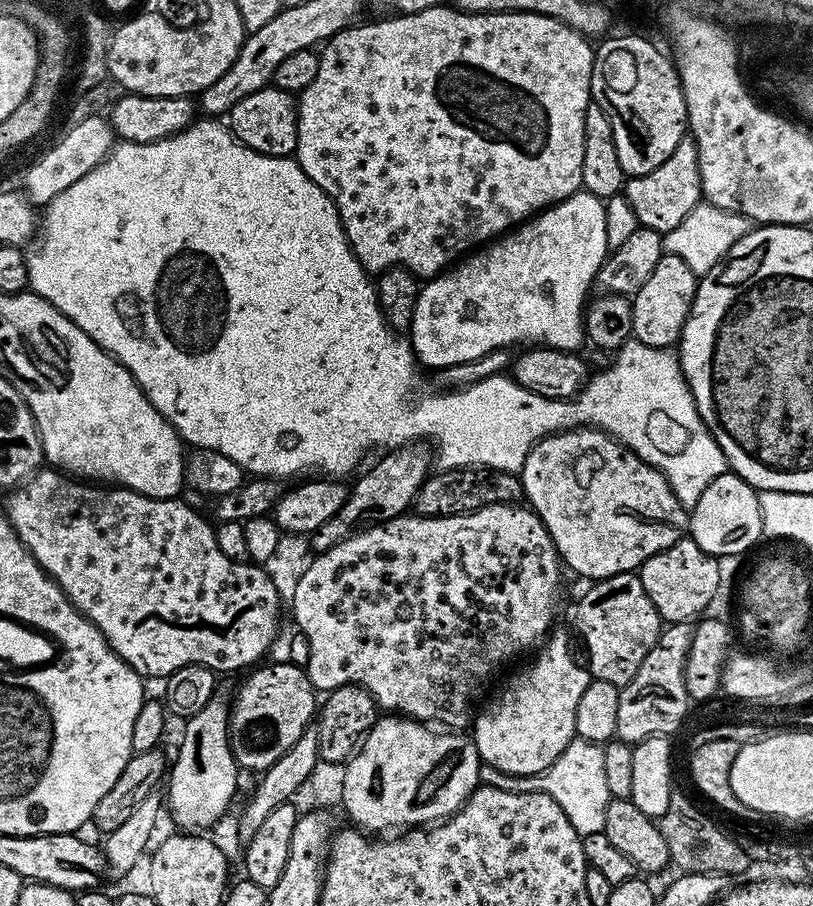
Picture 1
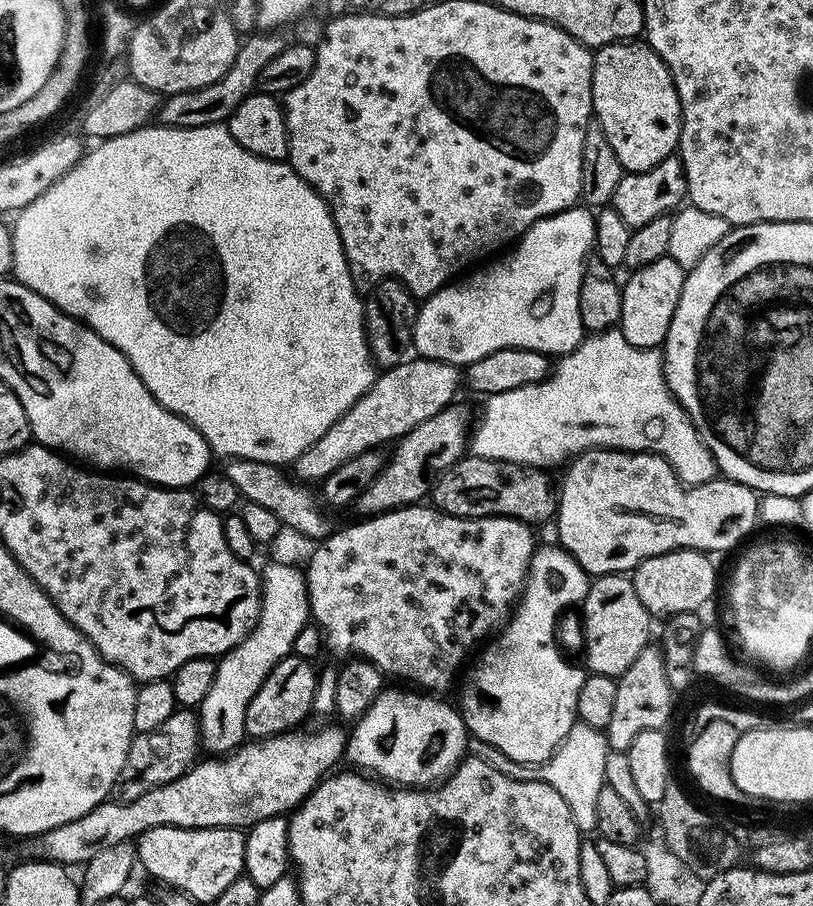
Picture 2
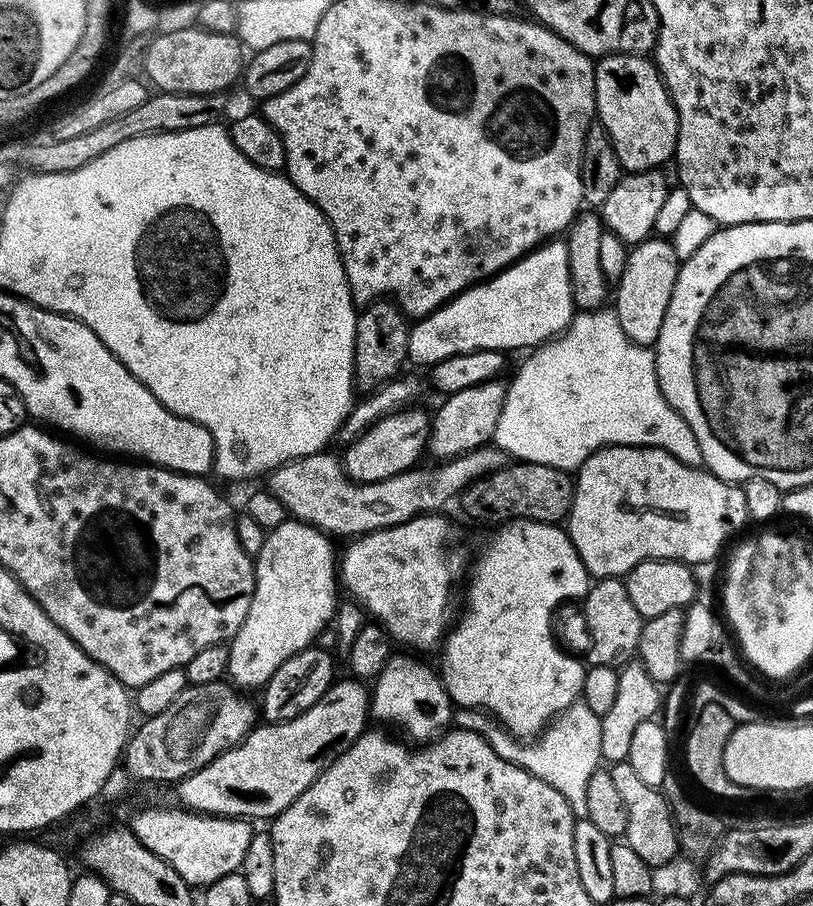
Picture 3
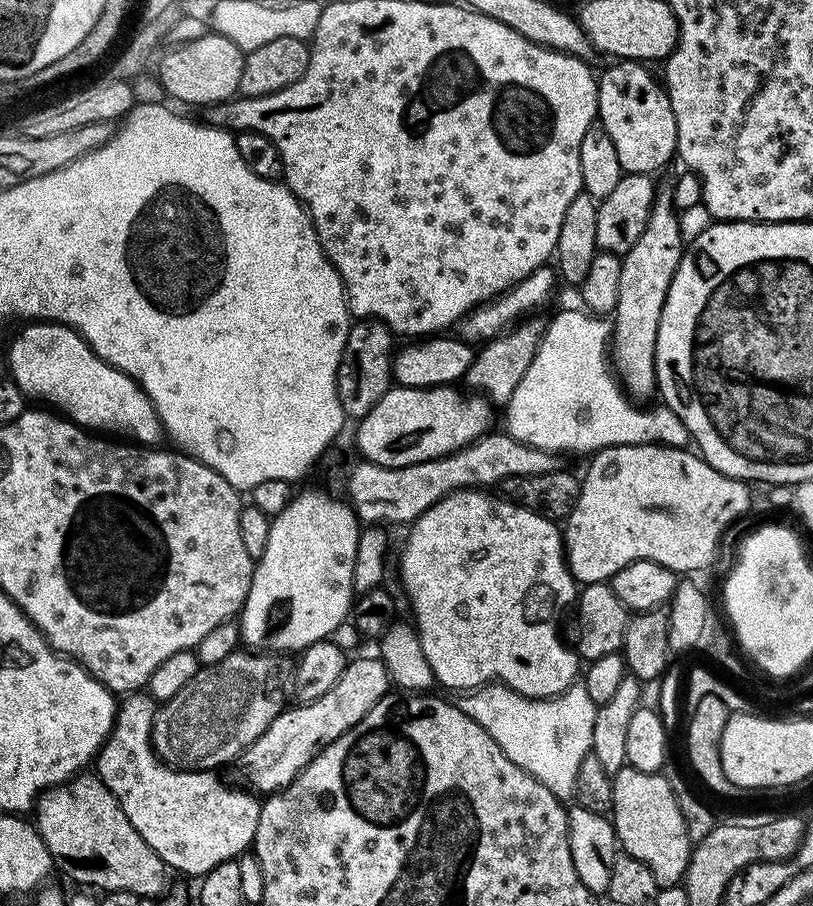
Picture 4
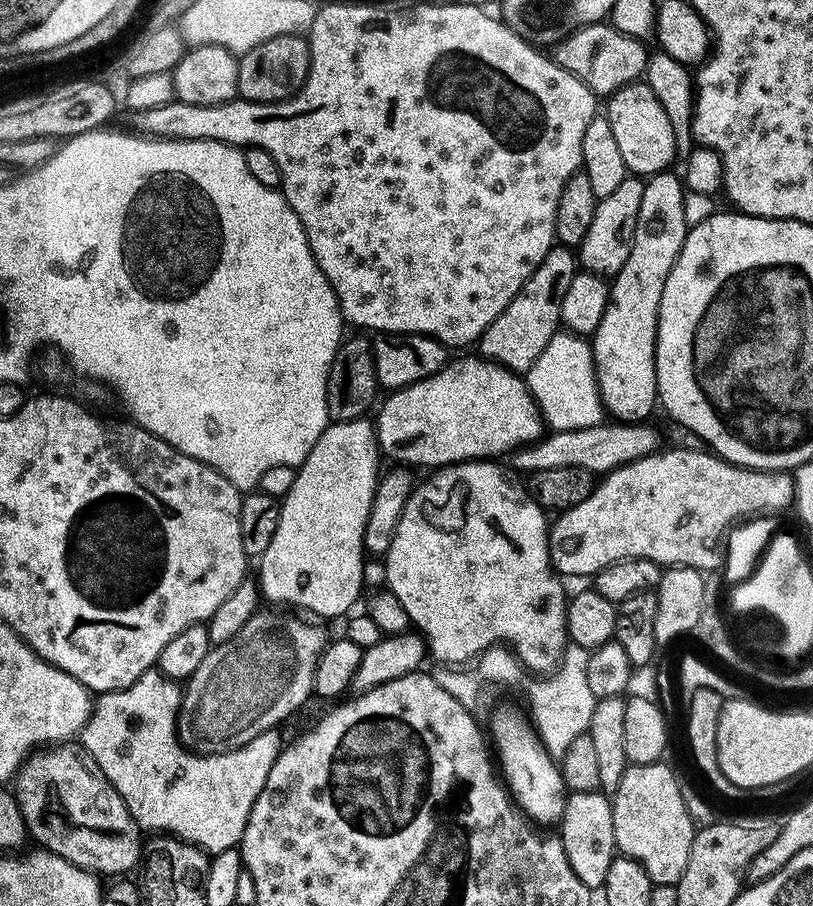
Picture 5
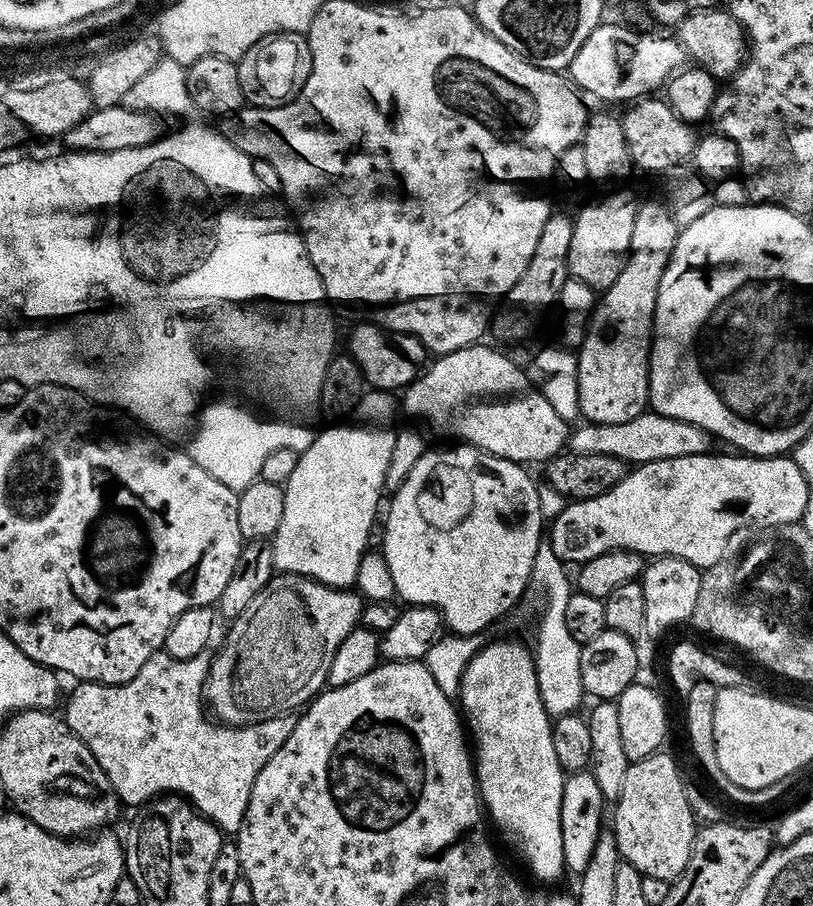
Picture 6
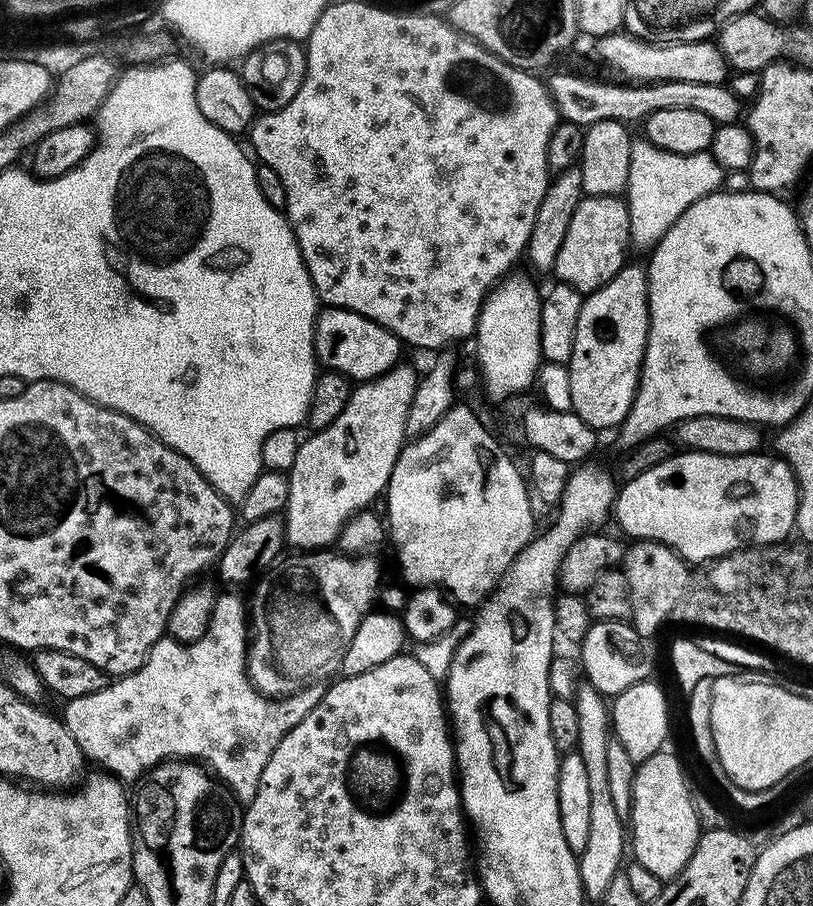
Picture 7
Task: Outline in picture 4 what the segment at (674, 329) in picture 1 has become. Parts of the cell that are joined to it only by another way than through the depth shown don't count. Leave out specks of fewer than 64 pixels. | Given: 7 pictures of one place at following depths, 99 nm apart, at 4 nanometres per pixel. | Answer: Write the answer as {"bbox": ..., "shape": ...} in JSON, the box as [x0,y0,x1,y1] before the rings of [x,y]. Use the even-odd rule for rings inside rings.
{"bbox":[610,187,686,402],"shape":[[[661,187],[654,198],[654,206],[650,210],[650,218],[646,222],[646,230],[642,230],[642,238],[630,246],[630,250],[622,257],[622,286],[618,286],[618,306],[614,313],[612,338],[610,341],[610,360],[622,381],[629,397],[644,402],[648,395],[657,391],[656,386],[656,343],[658,342],[658,326],[662,318],[662,310],[666,302],[666,294],[670,290],[670,282],[678,270],[680,260],[684,257],[686,241],[680,233],[680,217],[678,209],[672,204],[671,187]]]}

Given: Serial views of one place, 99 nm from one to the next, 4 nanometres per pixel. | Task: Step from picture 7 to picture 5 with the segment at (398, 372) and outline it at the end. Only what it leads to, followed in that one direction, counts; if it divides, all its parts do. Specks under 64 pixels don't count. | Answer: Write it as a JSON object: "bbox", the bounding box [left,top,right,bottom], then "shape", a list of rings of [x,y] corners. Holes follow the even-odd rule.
{"bbox":[258,419,382,616],"shape":[[[371,419],[338,420],[329,423],[327,430],[318,438],[318,442],[314,442],[314,450],[310,450],[310,454],[304,459],[304,463],[296,468],[294,486],[290,486],[288,493],[282,497],[278,530],[274,530],[274,542],[270,542],[270,546],[266,546],[264,555],[259,557],[260,576],[258,575],[258,583],[261,597],[267,603],[269,600],[272,604],[289,604],[292,608],[301,608],[302,611],[313,612],[316,616],[340,616],[343,612],[348,614],[353,611],[351,608],[355,606],[356,599],[360,596],[360,591],[364,592],[366,588],[363,580],[363,564],[366,559],[363,532],[366,530],[367,516],[370,514],[378,477],[382,472],[380,460],[382,461],[382,453],[380,445],[376,443],[376,430]]]}

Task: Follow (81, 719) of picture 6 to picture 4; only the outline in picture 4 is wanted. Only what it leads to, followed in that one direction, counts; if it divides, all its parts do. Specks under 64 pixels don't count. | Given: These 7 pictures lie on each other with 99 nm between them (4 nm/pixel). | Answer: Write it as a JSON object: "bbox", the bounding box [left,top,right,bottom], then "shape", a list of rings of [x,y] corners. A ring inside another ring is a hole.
{"bbox":[94,694,261,878],"shape":[[[128,694],[119,701],[116,720],[112,729],[100,747],[94,760],[94,768],[102,783],[118,798],[130,826],[142,834],[146,846],[158,854],[158,858],[173,873],[202,878],[214,866],[230,862],[245,855],[253,847],[252,839],[258,830],[258,814],[261,801],[251,791],[240,788],[227,788],[219,780],[215,771],[186,772],[183,768],[174,768],[157,756],[152,747],[152,723],[156,721],[157,701],[147,694]]]}

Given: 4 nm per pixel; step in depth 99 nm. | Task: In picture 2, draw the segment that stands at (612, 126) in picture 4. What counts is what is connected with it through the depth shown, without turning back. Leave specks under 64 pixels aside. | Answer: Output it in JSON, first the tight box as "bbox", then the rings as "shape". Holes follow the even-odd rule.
{"bbox":[592,42,680,172],"shape":[[[617,42],[595,49],[592,61],[592,110],[595,123],[602,126],[618,162],[625,172],[641,172],[658,166],[667,156],[677,151],[680,142],[680,113],[678,90],[672,81],[670,70],[654,49],[644,42]]]}

